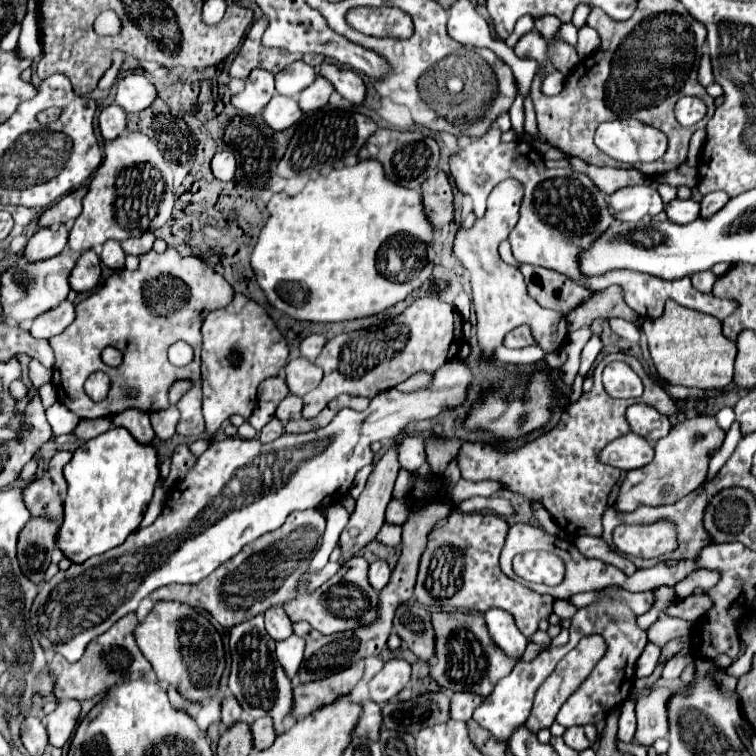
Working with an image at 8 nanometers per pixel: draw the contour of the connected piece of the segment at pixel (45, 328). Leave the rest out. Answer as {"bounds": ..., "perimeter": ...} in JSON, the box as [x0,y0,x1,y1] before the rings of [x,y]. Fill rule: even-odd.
{"bounds":[30,301,74,339],"perimeter":[[[62,301],[56,305],[56,309],[50,309],[48,313],[42,313],[32,321],[30,333],[36,339],[50,339],[54,335],[60,335],[72,321],[74,321],[74,303]]]}

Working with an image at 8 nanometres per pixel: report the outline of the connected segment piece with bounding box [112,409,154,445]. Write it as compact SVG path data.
M128 409L128 411L122 411L122 413L114 415L112 423L116 427L128 429L130 435L136 441L142 441L144 445L152 443L152 439L154 439L154 431L150 427L150 415L148 413L142 413L142 411L136 411L136 409Z

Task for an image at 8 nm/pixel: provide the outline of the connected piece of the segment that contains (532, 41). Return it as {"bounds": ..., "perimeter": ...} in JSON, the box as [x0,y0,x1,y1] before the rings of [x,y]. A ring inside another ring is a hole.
{"bounds":[514,29,548,67],"perimeter":[[[536,29],[524,33],[524,35],[518,39],[518,43],[514,45],[514,53],[516,53],[518,57],[536,59],[540,67],[546,63],[546,49],[548,49],[546,39],[544,39]]]}

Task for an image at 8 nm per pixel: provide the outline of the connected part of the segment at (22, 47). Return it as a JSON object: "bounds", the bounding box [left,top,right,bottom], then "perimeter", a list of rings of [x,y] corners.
{"bounds":[18,17,42,59],"perimeter":[[[24,17],[22,19],[22,33],[20,33],[20,41],[18,41],[18,51],[22,57],[30,57],[30,59],[34,59],[42,53],[38,17]]]}

